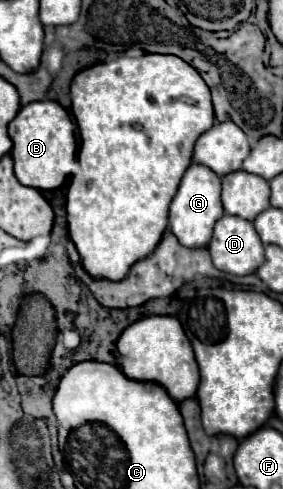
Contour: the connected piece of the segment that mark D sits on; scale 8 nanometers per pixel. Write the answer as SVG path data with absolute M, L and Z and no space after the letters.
M230 214L216 222L208 252L218 270L236 276L256 272L264 260L264 244L258 240L254 224Z

